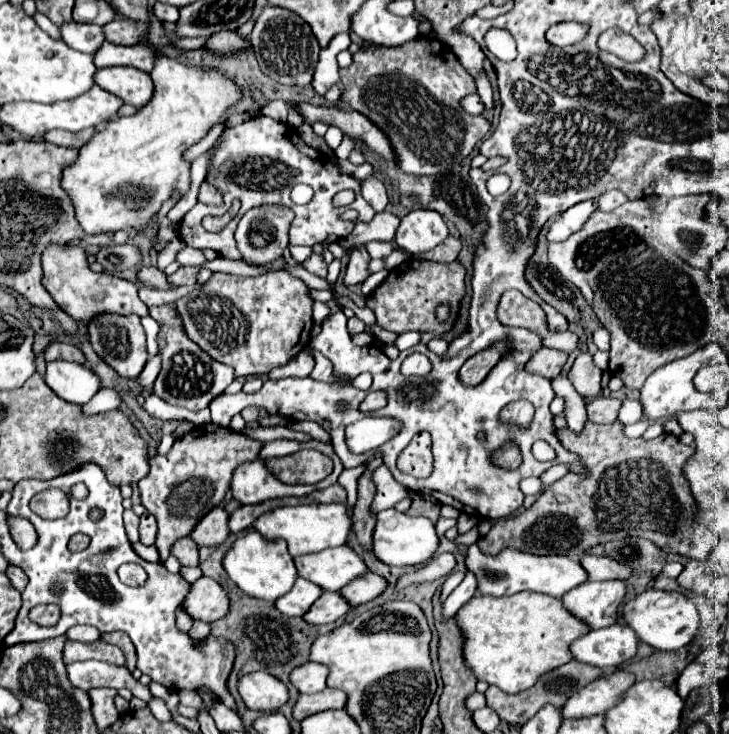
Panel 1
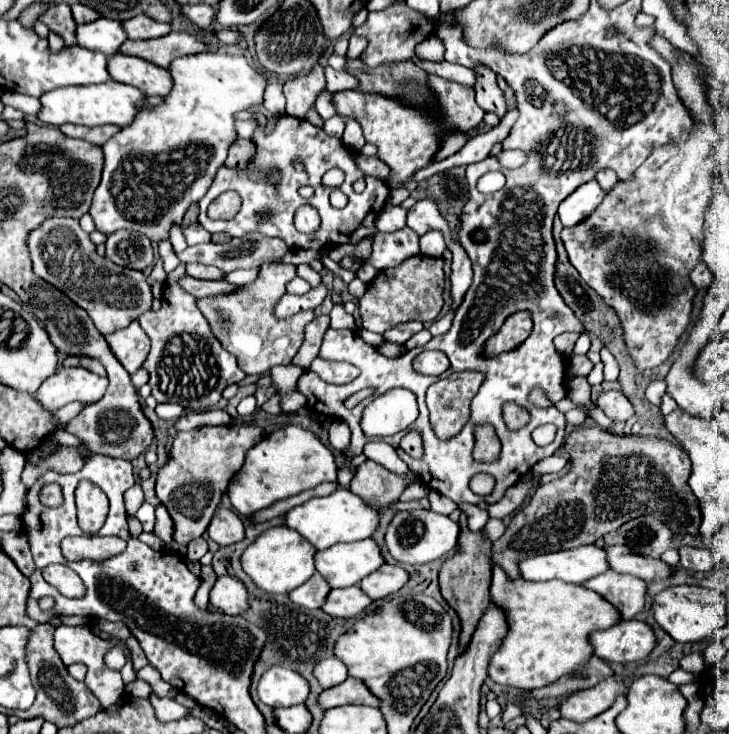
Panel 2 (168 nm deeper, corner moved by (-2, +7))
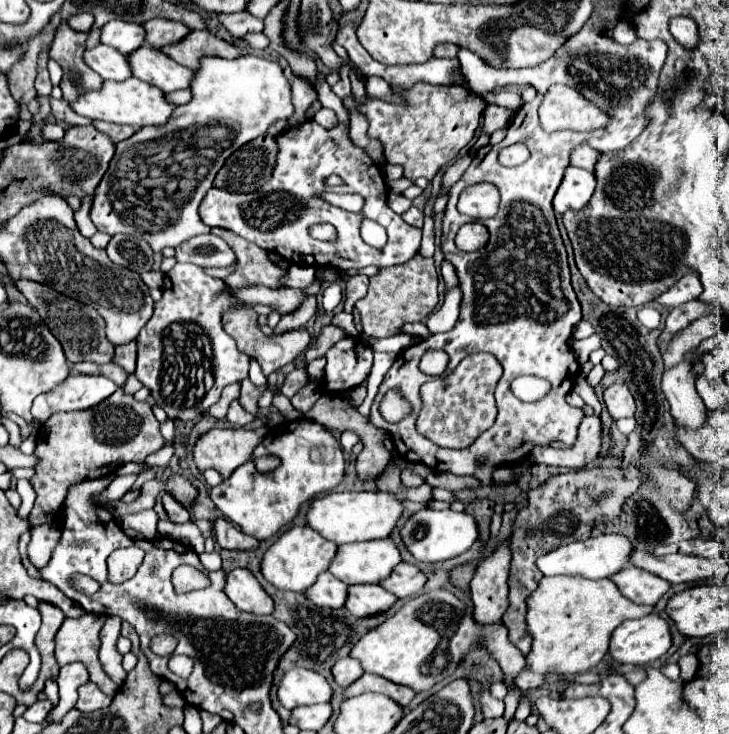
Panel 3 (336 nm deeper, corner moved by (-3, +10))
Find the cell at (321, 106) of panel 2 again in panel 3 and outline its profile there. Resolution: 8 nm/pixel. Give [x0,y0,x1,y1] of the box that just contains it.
[331,66,351,98]

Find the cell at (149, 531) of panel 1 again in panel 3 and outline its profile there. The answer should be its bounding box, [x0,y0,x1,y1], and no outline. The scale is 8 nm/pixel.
[163,494,189,524]

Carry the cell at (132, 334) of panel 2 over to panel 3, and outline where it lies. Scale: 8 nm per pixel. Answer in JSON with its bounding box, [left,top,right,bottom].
[115,340,137,372]

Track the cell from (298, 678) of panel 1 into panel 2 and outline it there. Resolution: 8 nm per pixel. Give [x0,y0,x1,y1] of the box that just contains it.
[314,657,348,689]

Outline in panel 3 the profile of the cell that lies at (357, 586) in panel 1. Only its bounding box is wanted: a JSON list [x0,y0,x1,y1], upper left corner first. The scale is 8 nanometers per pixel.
[379,562,425,598]

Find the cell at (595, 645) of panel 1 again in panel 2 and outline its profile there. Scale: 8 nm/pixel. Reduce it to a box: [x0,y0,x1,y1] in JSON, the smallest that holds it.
[590,621,656,663]

